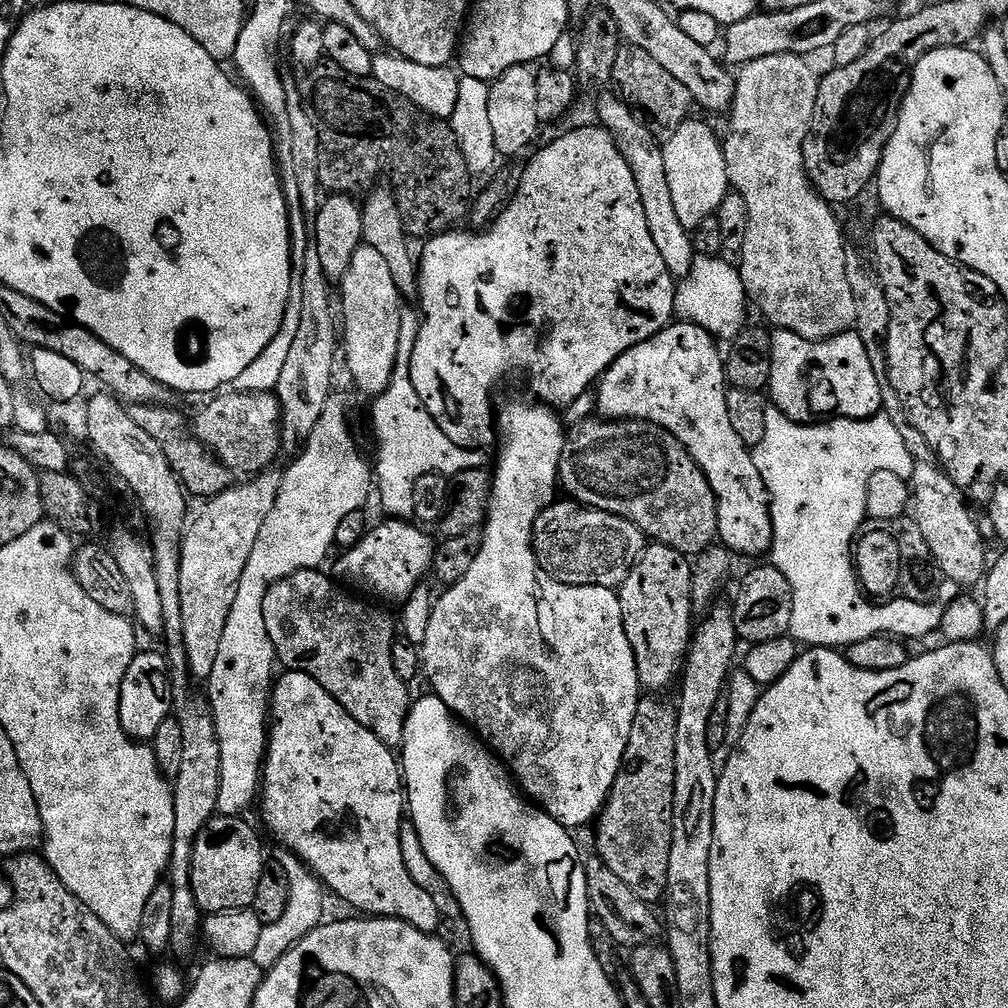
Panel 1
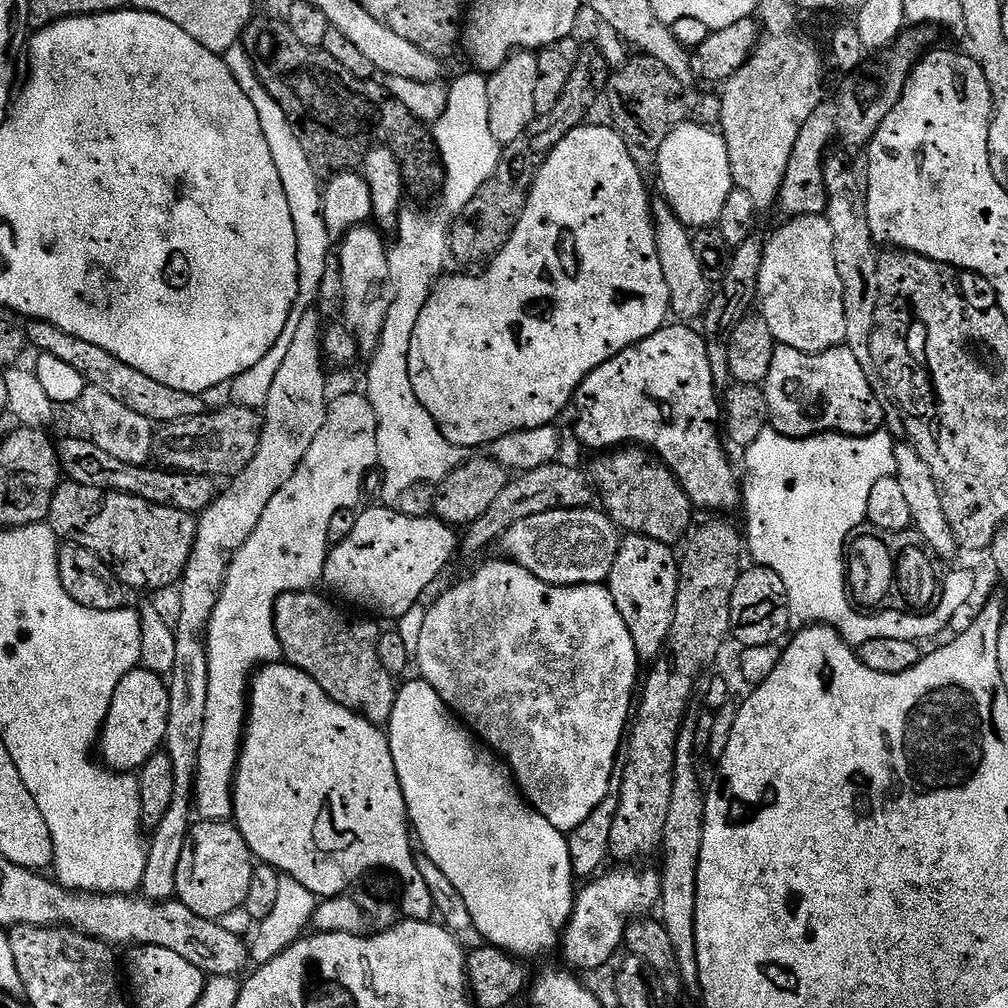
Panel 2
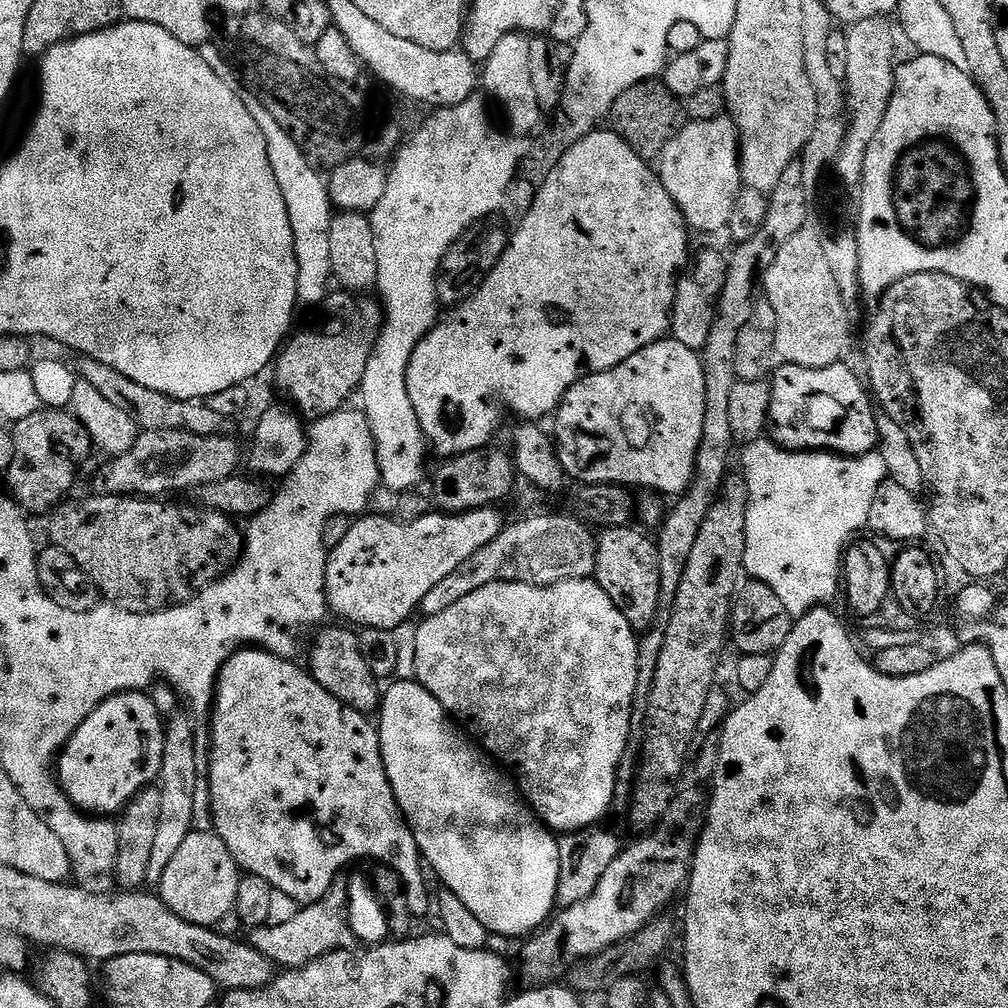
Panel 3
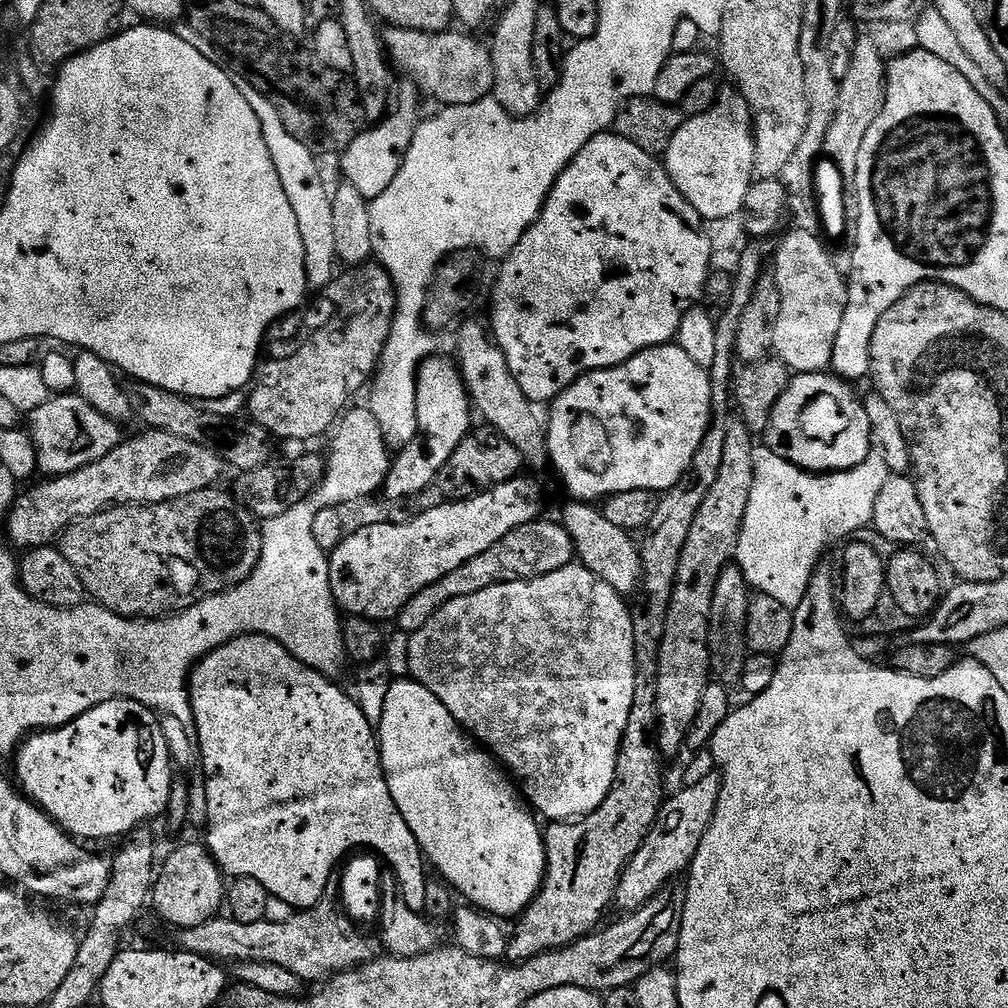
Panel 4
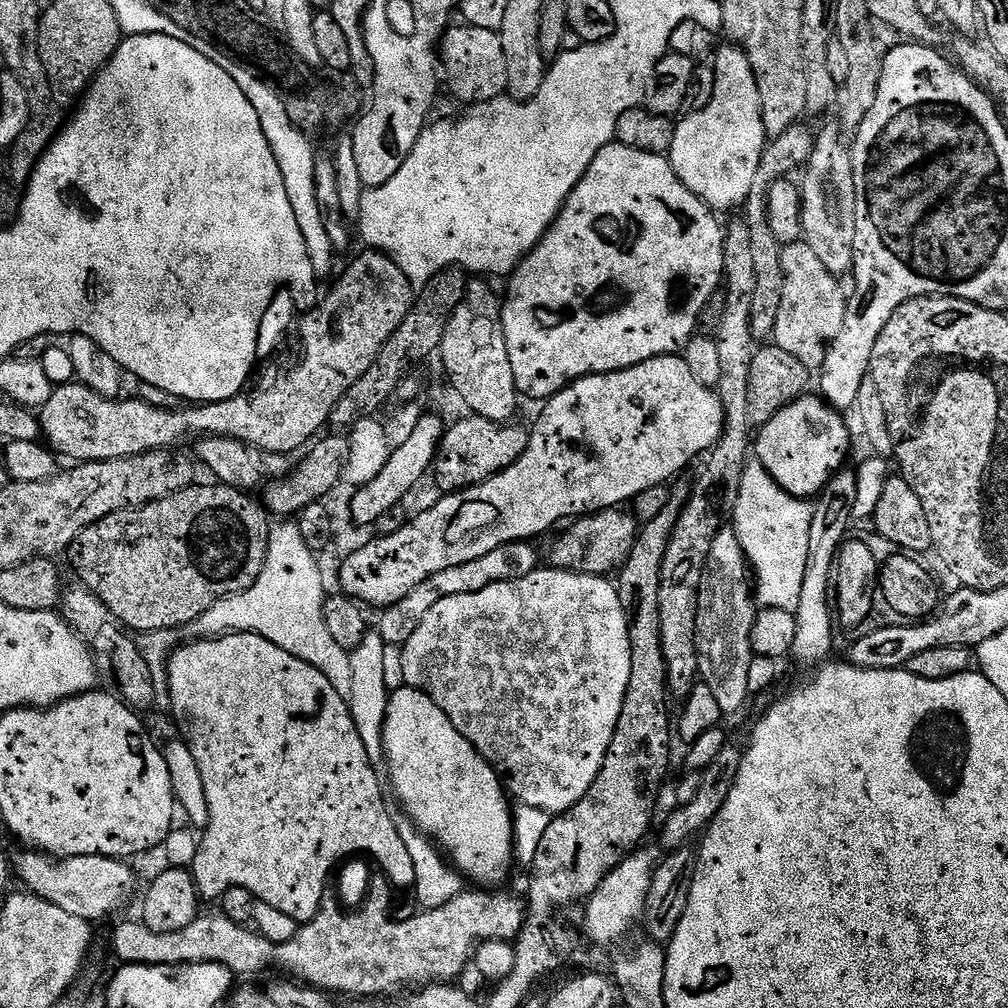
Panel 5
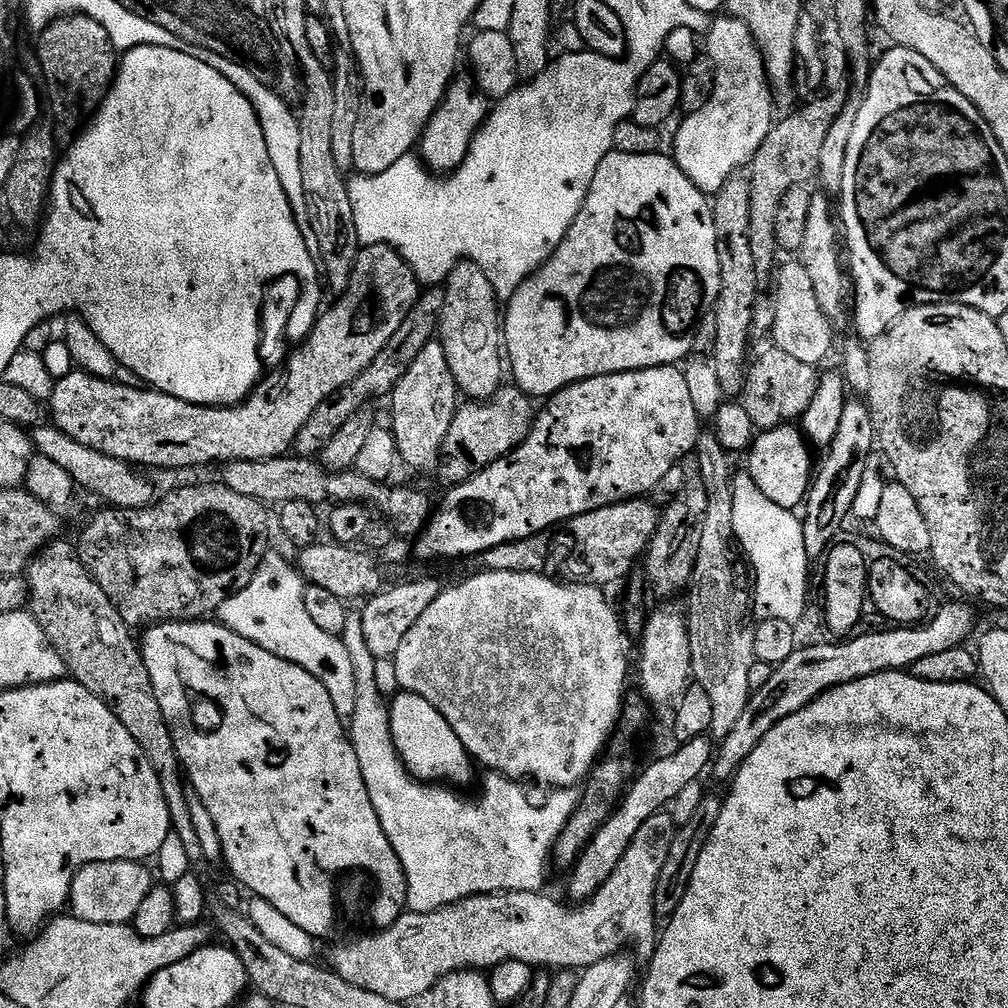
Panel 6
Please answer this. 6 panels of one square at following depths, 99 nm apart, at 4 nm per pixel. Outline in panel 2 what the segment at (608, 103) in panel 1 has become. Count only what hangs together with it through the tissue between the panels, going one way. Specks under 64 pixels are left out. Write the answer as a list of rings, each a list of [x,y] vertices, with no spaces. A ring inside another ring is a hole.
[[[652,200],[652,223],[656,225],[656,245],[658,246],[658,262],[662,262],[662,274],[666,278],[666,286],[670,290],[670,312],[677,321],[696,322],[705,315],[710,303],[708,292],[708,276],[704,273],[704,264],[700,261],[700,252],[692,241],[693,233],[674,214],[667,200]]]

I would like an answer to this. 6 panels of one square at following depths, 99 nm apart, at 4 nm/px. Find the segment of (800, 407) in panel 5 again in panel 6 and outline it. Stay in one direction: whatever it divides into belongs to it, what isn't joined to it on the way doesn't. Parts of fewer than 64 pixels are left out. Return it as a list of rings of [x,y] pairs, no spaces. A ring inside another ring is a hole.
[[[782,424],[779,428],[761,431],[753,439],[750,451],[747,453],[747,456],[749,455],[748,468],[746,468],[747,475],[751,476],[752,481],[758,486],[758,490],[762,490],[762,494],[766,494],[766,498],[770,498],[770,502],[774,502],[783,508],[799,509],[807,501],[814,479],[814,460],[812,464],[811,451],[813,452],[813,449],[803,431],[792,424]]]

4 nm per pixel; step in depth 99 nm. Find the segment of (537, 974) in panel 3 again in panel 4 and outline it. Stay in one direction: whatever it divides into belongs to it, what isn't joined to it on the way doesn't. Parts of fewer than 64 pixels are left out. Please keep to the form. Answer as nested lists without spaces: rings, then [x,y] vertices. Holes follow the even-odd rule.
[[[719,771],[711,772],[702,778],[702,782],[689,788],[681,787],[679,791],[673,800],[671,797],[661,804],[651,834],[642,842],[638,854],[630,858],[620,881],[616,883],[614,904],[621,908],[621,913],[638,911],[643,904],[650,902],[650,898],[654,898],[654,894],[673,883],[679,872],[681,875],[691,868],[698,846],[702,846],[702,838],[714,818],[718,794],[722,794],[722,778]]]

